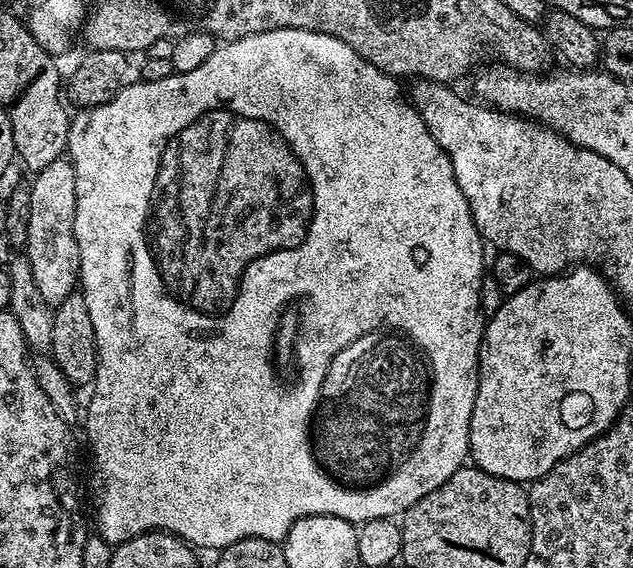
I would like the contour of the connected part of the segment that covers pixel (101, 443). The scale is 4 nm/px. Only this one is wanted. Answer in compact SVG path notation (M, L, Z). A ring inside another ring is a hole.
M273 29L256 35L241 37L239 41L227 41L219 44L215 48L214 54L204 63L200 63L200 67L196 67L196 71L174 72L168 79L160 79L159 81L139 80L137 84L127 84L110 101L94 107L89 114L91 117L87 119L86 125L81 125L78 119L70 122L68 159L74 165L74 174L76 175L74 234L76 235L76 243L80 247L80 292L88 303L88 315L92 315L92 331L96 335L96 347L98 348L98 366L92 382L94 394L90 397L90 406L87 409L85 406L84 421L86 417L86 437L90 440L91 451L94 452L94 493L98 496L99 535L107 541L107 546L113 547L121 545L123 541L138 537L141 533L165 531L174 534L175 537L182 538L183 541L199 550L221 551L227 549L232 543L249 537L281 542L301 517L328 515L329 517L339 517L351 523L361 523L368 519L397 518L399 515L405 514L406 510L411 509L417 501L424 499L424 495L436 491L436 487L443 485L457 469L463 468L467 464L470 452L470 420L478 390L478 356L482 350L482 334L484 332L484 321L479 310L481 281L484 276L484 269L482 269L484 242L481 235L478 234L474 216L468 207L468 199L464 199L464 191L460 191L460 187L456 183L456 175L452 171L452 163L448 159L448 155L442 150L440 143L436 143L436 139L428 131L424 119L420 119L420 115L404 96L404 89L398 86L401 84L395 78L389 77L387 73L376 67L372 67L372 63L368 63L363 57L356 55L356 51L352 51L352 47L348 47L348 43L340 43L340 39L336 39L332 35L313 33L307 29ZM293 301L302 301L302 306L298 309L298 330L295 331L294 337L298 341L314 341L314 350L311 353L306 349L295 351L294 361L298 366L295 367L290 382L285 385L281 375L274 370L274 332L278 329L278 320L281 319L282 312ZM386 324L402 325L402 329L410 329L410 333L414 333L414 337L418 337L418 341L422 341L422 345L426 345L430 357L434 357L434 373L438 373L438 385L434 385L434 409L430 409L430 425L426 428L426 438L422 441L422 449L418 449L418 453L414 453L414 461L410 461L410 465L406 465L406 469L402 469L402 473L387 477L379 485L347 487L338 484L333 479L322 481L324 470L314 460L312 448L312 418L314 409L318 406L318 396L326 369L330 366L330 360L340 351L344 351L344 347L351 345L356 338L368 334L369 329L384 327Z

